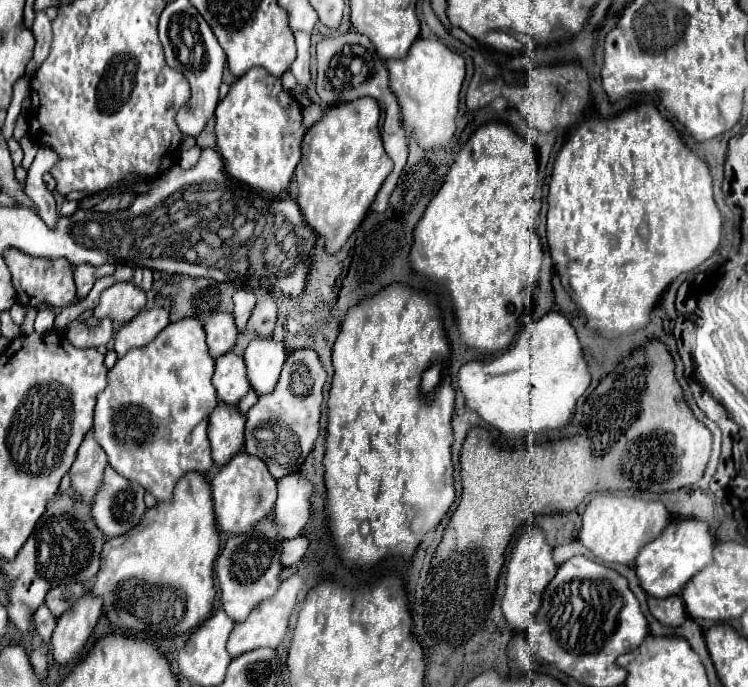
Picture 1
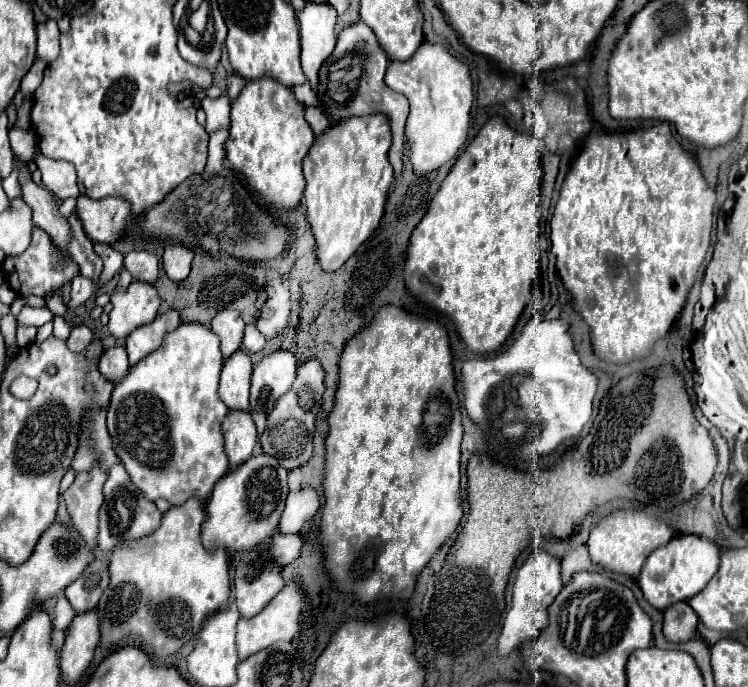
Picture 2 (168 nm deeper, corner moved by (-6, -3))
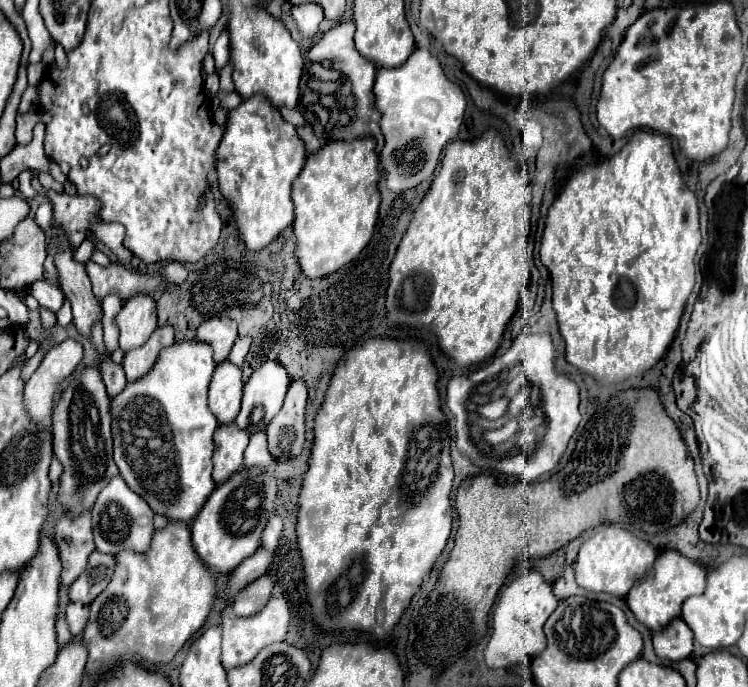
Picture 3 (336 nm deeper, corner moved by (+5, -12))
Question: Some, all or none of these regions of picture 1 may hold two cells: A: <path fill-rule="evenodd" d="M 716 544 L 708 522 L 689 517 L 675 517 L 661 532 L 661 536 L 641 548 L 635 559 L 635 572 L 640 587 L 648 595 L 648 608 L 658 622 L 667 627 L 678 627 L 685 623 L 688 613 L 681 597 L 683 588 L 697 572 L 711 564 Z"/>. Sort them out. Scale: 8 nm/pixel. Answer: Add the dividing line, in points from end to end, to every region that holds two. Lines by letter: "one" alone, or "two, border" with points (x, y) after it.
A: two, border (648, 596), (665, 597), (672, 594), (680, 596)

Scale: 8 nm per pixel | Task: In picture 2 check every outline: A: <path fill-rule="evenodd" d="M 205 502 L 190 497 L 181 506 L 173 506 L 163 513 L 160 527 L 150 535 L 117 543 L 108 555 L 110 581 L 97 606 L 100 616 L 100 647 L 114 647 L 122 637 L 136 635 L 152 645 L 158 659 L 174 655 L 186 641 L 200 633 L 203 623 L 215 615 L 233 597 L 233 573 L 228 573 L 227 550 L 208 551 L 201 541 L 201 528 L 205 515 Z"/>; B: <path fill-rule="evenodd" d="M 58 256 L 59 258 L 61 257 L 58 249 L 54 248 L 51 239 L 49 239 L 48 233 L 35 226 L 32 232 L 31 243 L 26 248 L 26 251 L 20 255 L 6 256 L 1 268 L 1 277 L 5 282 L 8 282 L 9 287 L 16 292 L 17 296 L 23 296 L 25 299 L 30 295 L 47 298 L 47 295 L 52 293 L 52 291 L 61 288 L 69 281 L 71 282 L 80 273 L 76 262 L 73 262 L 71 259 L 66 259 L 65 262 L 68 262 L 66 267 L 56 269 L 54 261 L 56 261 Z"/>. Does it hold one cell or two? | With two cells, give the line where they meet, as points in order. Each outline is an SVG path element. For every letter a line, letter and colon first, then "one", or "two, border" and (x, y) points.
A: one
B: one

